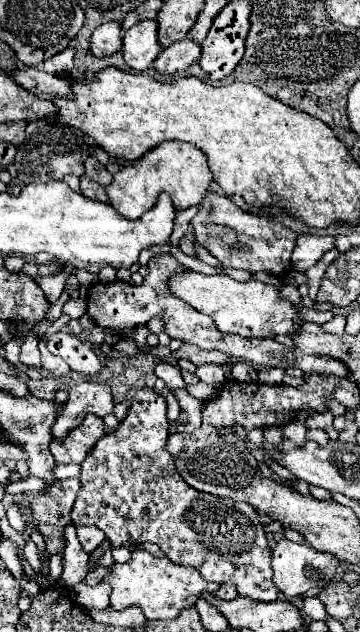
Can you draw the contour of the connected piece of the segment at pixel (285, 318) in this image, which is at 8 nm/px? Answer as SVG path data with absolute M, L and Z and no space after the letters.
M185 272L169 280L171 292L193 306L195 310L213 318L221 332L239 334L245 338L275 338L275 336L295 336L299 326L305 322L299 316L299 308L293 306L279 294L279 288L259 280L233 280L225 274L205 276L199 272Z

